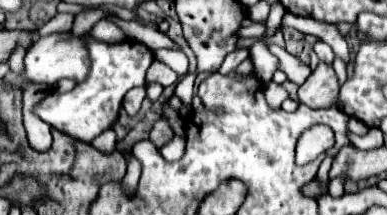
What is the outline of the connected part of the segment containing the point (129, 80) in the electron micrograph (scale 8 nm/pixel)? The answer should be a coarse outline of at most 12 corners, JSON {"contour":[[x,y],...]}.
{"contour":[[85,36],[91,70],[51,90],[35,114],[91,142],[113,128],[123,96],[145,84],[153,52]]}

